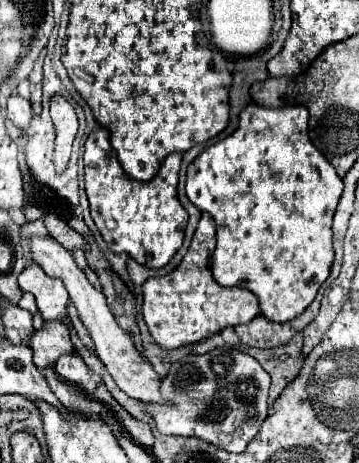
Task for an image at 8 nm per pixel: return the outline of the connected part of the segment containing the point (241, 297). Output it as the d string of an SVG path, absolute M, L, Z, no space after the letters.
M209 212L201 214L193 242L181 264L167 276L149 278L143 284L143 318L161 348L179 348L201 342L227 326L247 324L259 314L257 296L245 288L223 288L211 274L211 254L215 250L215 222Z

